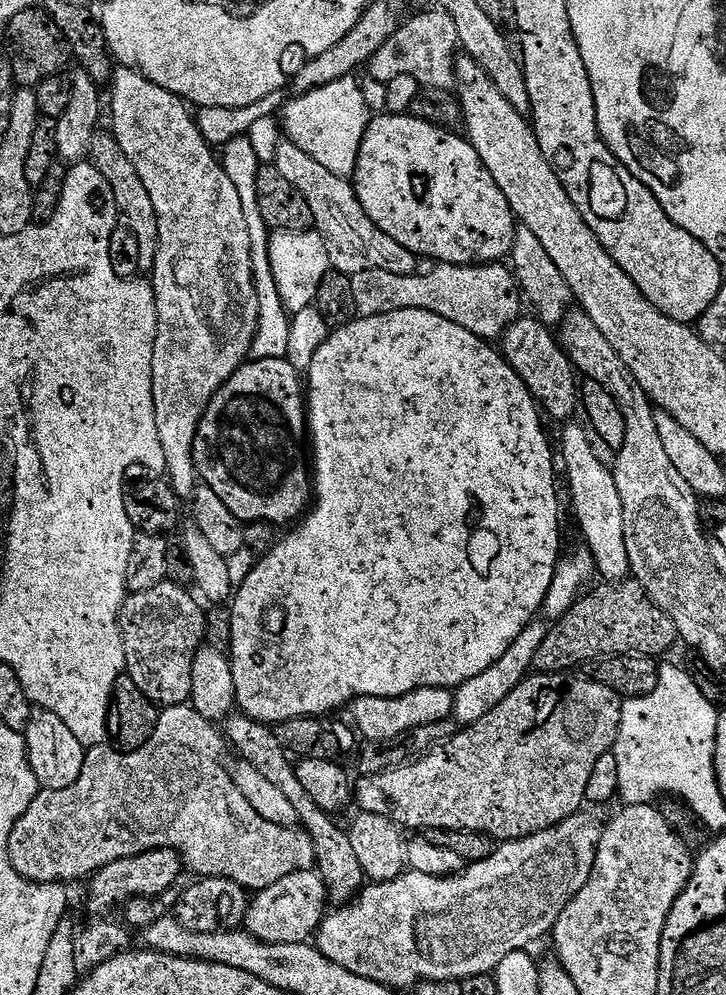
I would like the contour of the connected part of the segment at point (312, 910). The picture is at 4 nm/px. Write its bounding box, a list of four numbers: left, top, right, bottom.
[243,870,328,944]

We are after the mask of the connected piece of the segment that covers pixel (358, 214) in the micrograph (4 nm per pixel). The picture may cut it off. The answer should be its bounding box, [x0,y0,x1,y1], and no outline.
[298,162,418,278]

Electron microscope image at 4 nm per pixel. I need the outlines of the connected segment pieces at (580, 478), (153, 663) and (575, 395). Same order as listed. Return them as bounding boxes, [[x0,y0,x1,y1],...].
[[558,422,632,582],[120,583,204,709],[502,317,580,422]]

